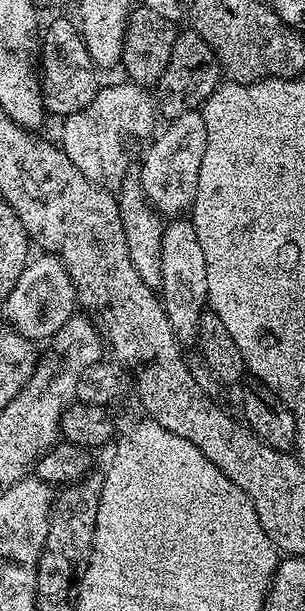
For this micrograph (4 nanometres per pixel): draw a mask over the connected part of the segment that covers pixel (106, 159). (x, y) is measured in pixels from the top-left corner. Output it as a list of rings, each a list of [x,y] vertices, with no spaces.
[[[126,84],[100,88],[95,94],[94,108],[68,113],[62,118],[63,130],[58,138],[63,154],[74,163],[77,171],[81,171],[81,175],[85,175],[85,179],[106,182],[111,187],[118,186],[127,171],[127,145],[123,142],[126,133],[131,137],[150,138],[157,118],[157,106],[152,94],[144,86]]]

